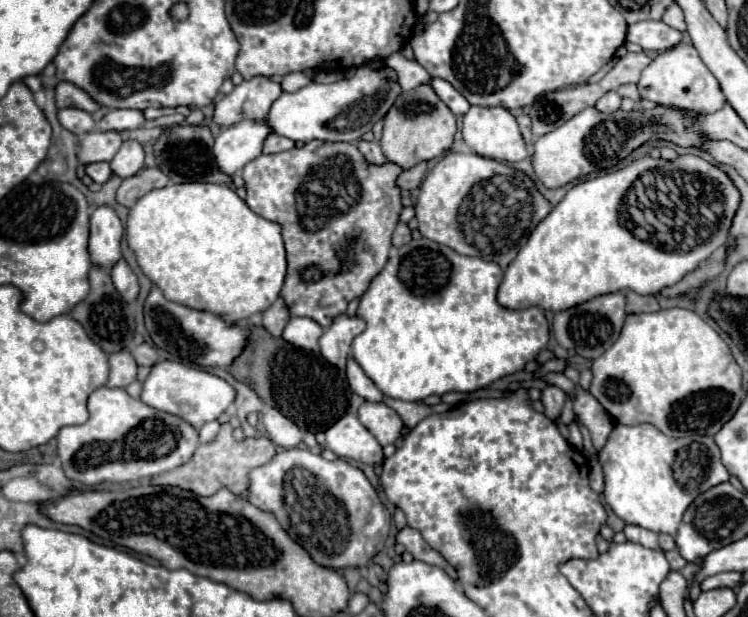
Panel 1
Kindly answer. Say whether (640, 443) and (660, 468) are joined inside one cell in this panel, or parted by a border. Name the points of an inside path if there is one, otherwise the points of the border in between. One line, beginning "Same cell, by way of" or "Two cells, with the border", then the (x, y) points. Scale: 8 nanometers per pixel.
Same cell, by way of (649, 458)

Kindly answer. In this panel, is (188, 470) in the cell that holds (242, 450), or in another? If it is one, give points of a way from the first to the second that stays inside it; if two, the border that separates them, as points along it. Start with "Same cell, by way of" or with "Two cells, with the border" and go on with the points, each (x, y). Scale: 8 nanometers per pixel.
Same cell, by way of (216, 459)

